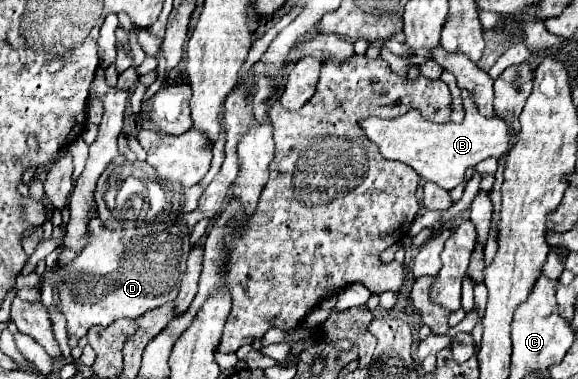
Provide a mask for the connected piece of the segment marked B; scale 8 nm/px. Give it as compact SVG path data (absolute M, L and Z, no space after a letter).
M469 94L465 96L465 112L467 114L461 124L455 122L437 124L417 114L417 110L409 110L403 116L387 120L373 116L361 120L361 130L371 142L379 146L383 158L405 162L423 180L435 182L445 190L453 190L457 184L465 182L465 174L471 172L481 160L505 156L507 148L515 142L507 122L501 120L499 116L493 118L481 116Z

